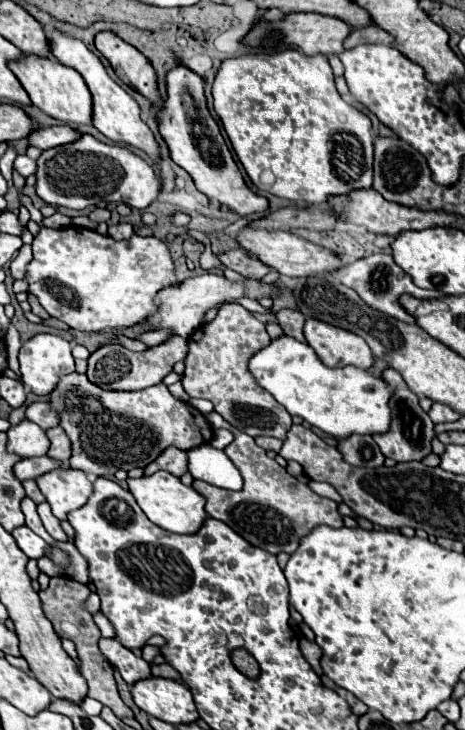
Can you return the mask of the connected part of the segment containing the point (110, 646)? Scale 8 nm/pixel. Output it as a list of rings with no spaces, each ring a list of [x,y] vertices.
[[[100,639],[100,651],[104,653],[104,657],[112,663],[112,667],[116,667],[122,675],[122,679],[132,685],[138,679],[144,679],[146,675],[150,675],[150,667],[142,657],[136,657],[130,649],[126,649],[118,639]]]

